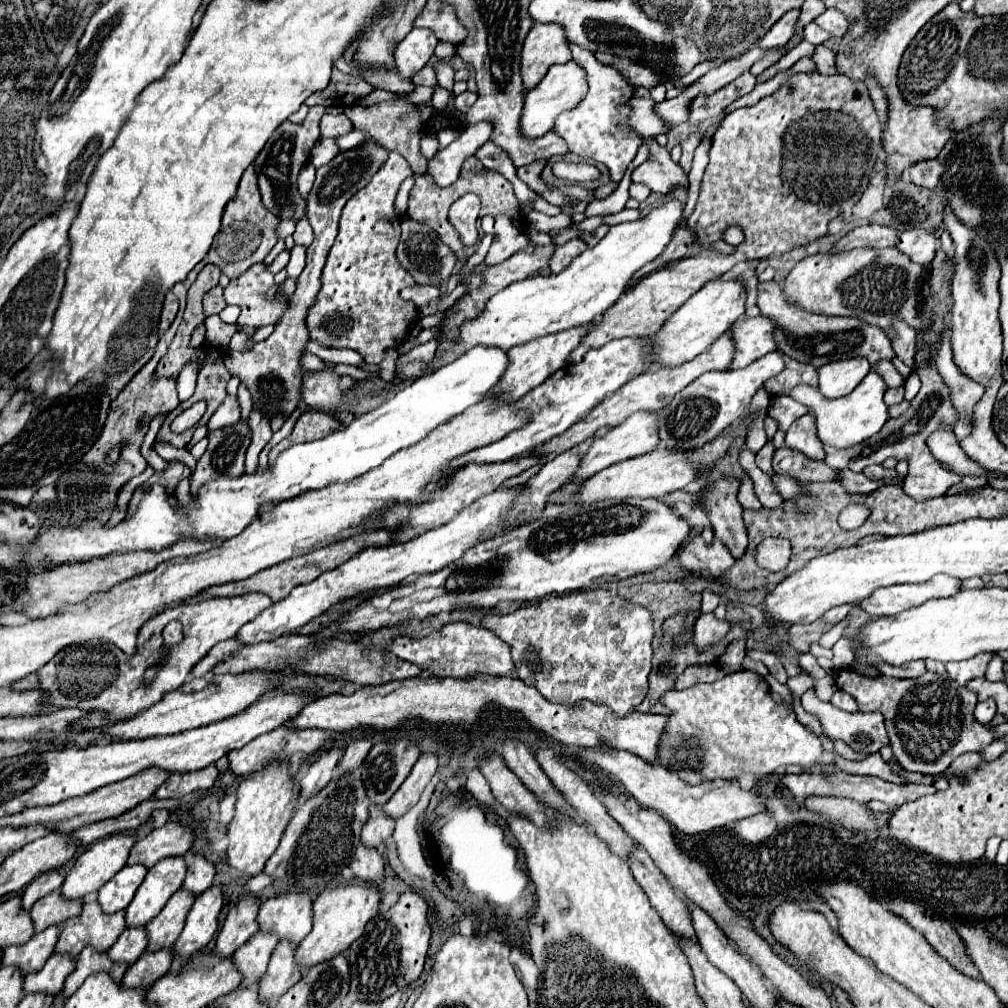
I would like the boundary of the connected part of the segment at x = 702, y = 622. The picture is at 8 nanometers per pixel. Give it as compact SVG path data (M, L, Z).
M704 613L694 627L694 641L702 649L702 645L712 645L714 641L722 641L728 633L728 621L716 619L714 613Z

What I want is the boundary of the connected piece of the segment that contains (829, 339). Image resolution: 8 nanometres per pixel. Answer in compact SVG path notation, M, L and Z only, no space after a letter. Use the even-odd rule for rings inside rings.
M774 281L758 283L756 305L762 315L772 319L774 339L776 339L778 347L788 357L792 357L800 363L810 363L816 369L830 361L850 359L850 357L866 357L872 365L876 365L880 359L892 359L896 355L890 339L878 325L868 325L856 317L826 317L826 315L804 313L802 309L786 303L780 285Z

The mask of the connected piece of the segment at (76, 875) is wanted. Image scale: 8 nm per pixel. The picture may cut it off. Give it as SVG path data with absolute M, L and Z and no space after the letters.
M112 835L106 839L100 839L96 843L92 843L74 863L74 867L68 871L64 883L62 883L62 895L66 899L76 899L76 897L84 897L92 891L98 891L108 879L114 877L114 873L118 873L126 861L128 861L128 853L130 849L136 845L136 835Z

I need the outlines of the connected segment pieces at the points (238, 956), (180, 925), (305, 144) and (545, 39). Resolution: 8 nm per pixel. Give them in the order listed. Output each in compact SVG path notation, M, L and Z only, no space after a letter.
M254 933L242 947L238 947L232 955L236 967L240 969L240 973L244 975L242 987L254 985L256 981L260 981L260 977L266 973L270 955L276 947L276 937L272 937L272 933Z
M178 889L166 907L146 925L148 929L148 951L158 951L164 947L172 947L174 941L180 937L184 929L184 921L188 915L188 909L192 909L194 893L186 889Z
M316 105L316 107L310 107L310 113L302 125L284 121L276 129L276 133L268 139L268 143L264 145L264 149L260 151L260 155L254 161L254 169L258 175L260 193L262 193L262 203L264 203L264 207L268 207L272 213L280 215L282 219L294 217L296 221L300 221L306 213L306 201L300 197L300 193L296 189L296 177L298 177L300 169L306 165L312 145L320 139L318 123L320 123L322 115L324 115L324 107Z
M534 23L524 39L520 55L522 91L530 91L532 85L540 83L548 67L570 61L570 49L566 43L564 29L560 25Z

